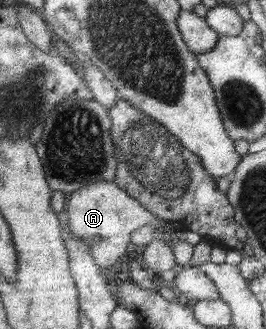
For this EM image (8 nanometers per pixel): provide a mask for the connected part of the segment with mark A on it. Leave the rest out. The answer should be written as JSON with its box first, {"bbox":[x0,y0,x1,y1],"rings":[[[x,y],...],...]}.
{"bbox":[63,182,158,276],"rings":[[[94,182],[90,186],[74,190],[68,196],[68,206],[63,210],[67,212],[66,222],[70,234],[88,245],[95,263],[104,276],[108,272],[114,272],[108,268],[112,268],[116,260],[126,252],[126,248],[130,248],[130,234],[147,225],[158,225],[158,220],[147,208],[140,206],[140,203],[113,182]]]}

